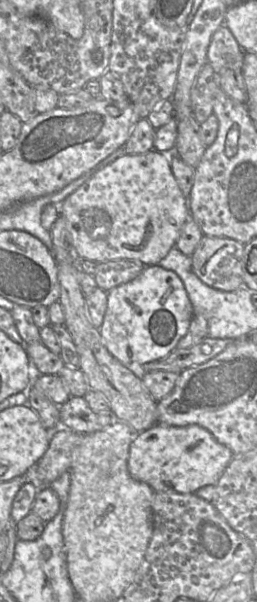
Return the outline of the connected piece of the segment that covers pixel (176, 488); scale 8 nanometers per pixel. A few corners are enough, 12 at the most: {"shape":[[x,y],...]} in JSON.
{"shape":[[199,425],[135,435],[130,475],[153,491],[216,485],[233,457]]}

